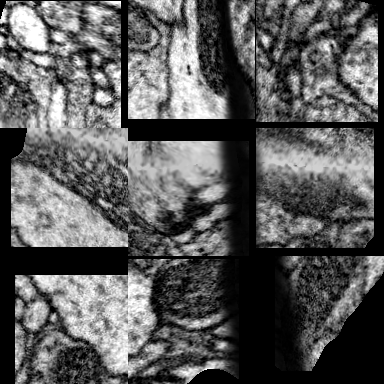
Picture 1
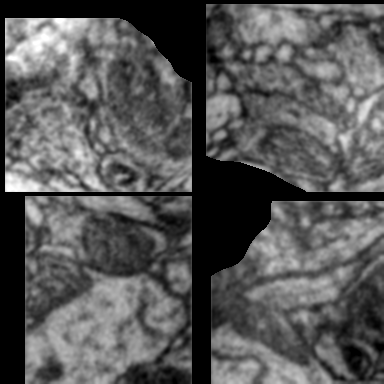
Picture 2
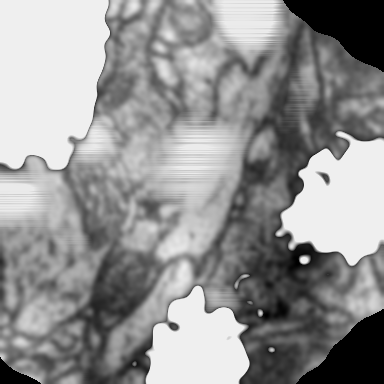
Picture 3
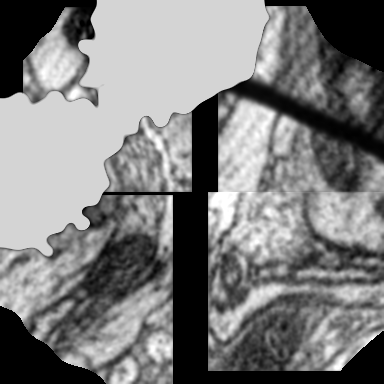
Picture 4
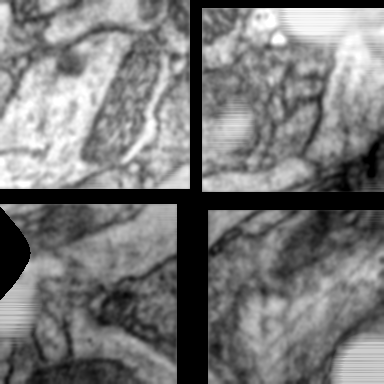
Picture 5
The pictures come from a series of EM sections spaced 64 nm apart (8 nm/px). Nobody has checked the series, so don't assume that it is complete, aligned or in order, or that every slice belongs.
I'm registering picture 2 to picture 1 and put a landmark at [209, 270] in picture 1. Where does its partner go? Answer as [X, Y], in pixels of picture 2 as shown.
[100, 232]

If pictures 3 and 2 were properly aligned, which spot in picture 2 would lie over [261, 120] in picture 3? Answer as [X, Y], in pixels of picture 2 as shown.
[318, 365]

